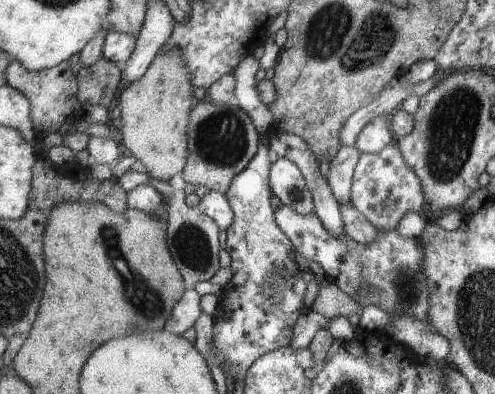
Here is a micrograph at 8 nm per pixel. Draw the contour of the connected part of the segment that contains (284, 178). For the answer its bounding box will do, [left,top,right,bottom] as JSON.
[270,157,314,215]

